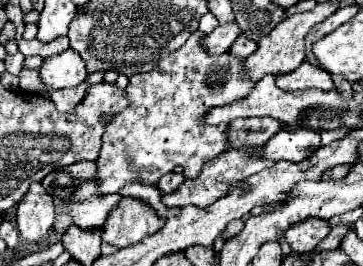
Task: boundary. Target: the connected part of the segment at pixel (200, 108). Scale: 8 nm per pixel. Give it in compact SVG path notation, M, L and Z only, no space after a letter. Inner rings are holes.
M195 31L181 49L161 59L153 71L129 77L125 89L129 107L115 115L103 135L97 159L99 183L83 183L73 201L117 193L125 183L133 181L155 185L175 167L183 169L185 179L197 179L207 161L231 149L231 143L227 141L227 125L207 125L205 115L213 107L245 99L255 87L255 81L243 75L243 59L229 53L209 55L201 45L203 39L205 33ZM127 157L131 157L131 163L125 161Z

